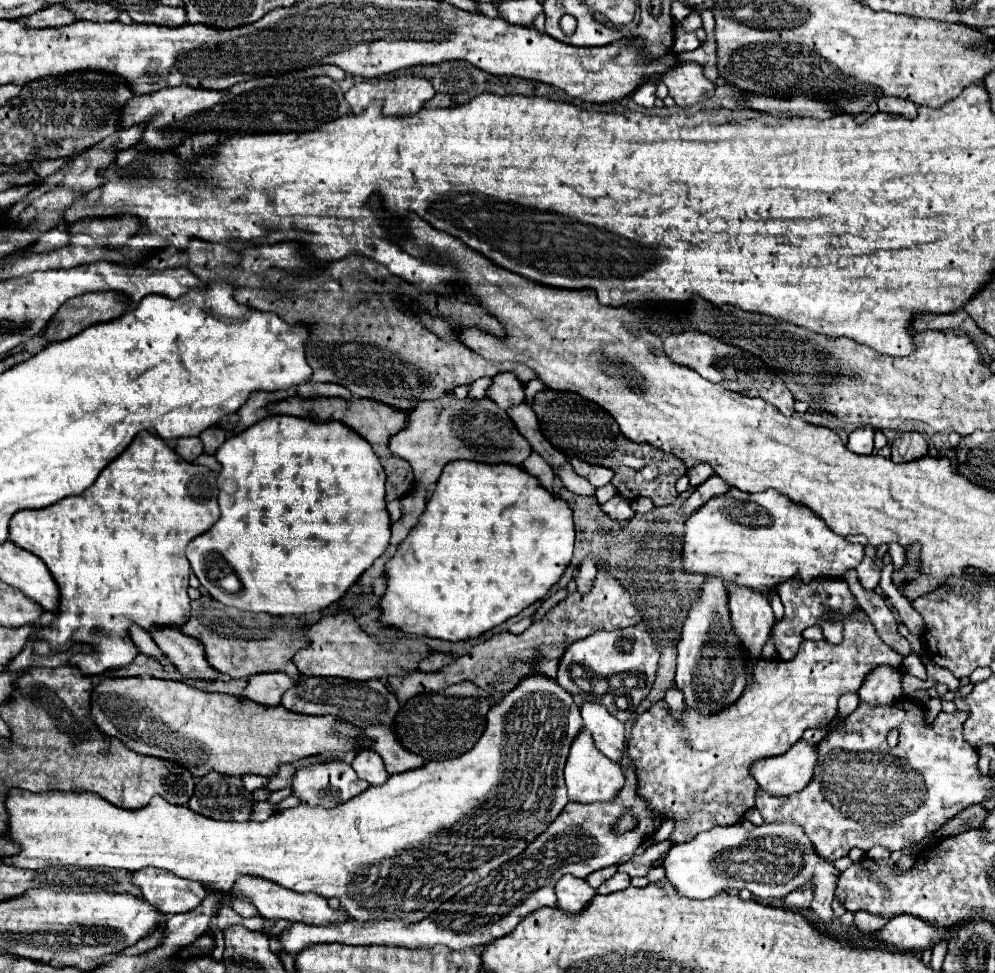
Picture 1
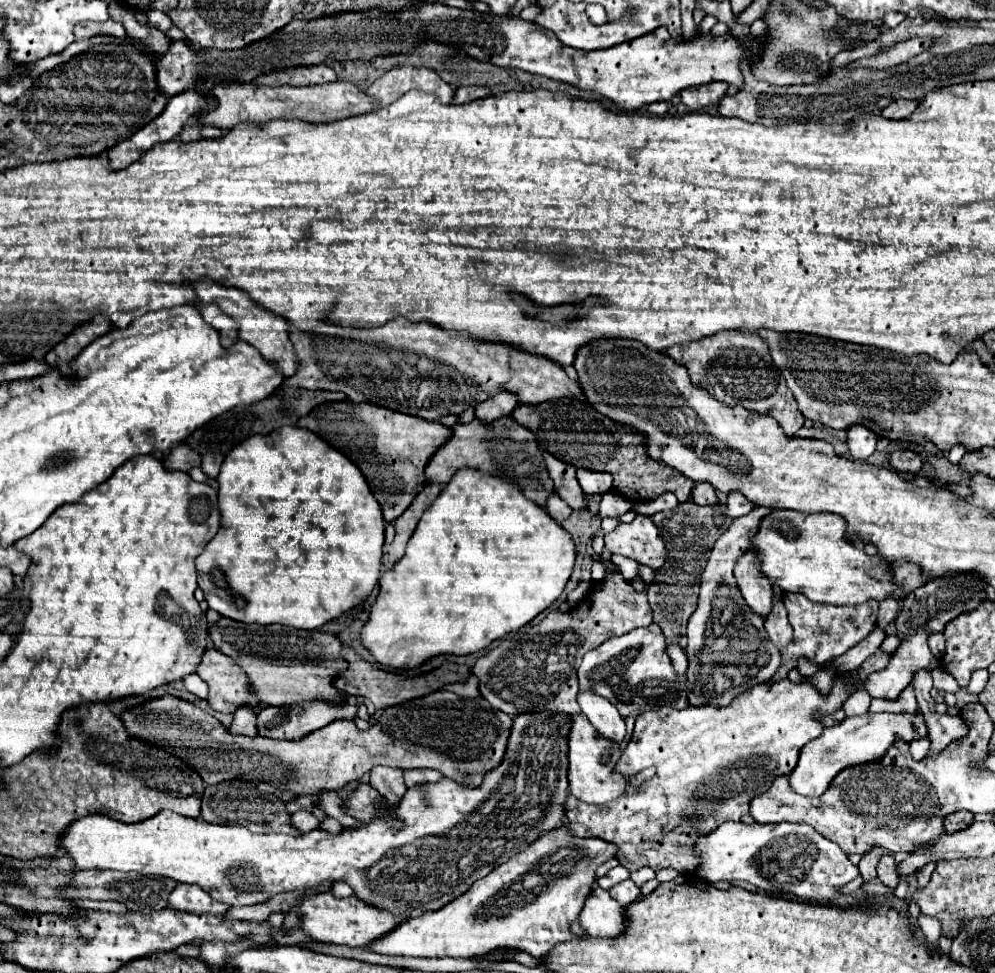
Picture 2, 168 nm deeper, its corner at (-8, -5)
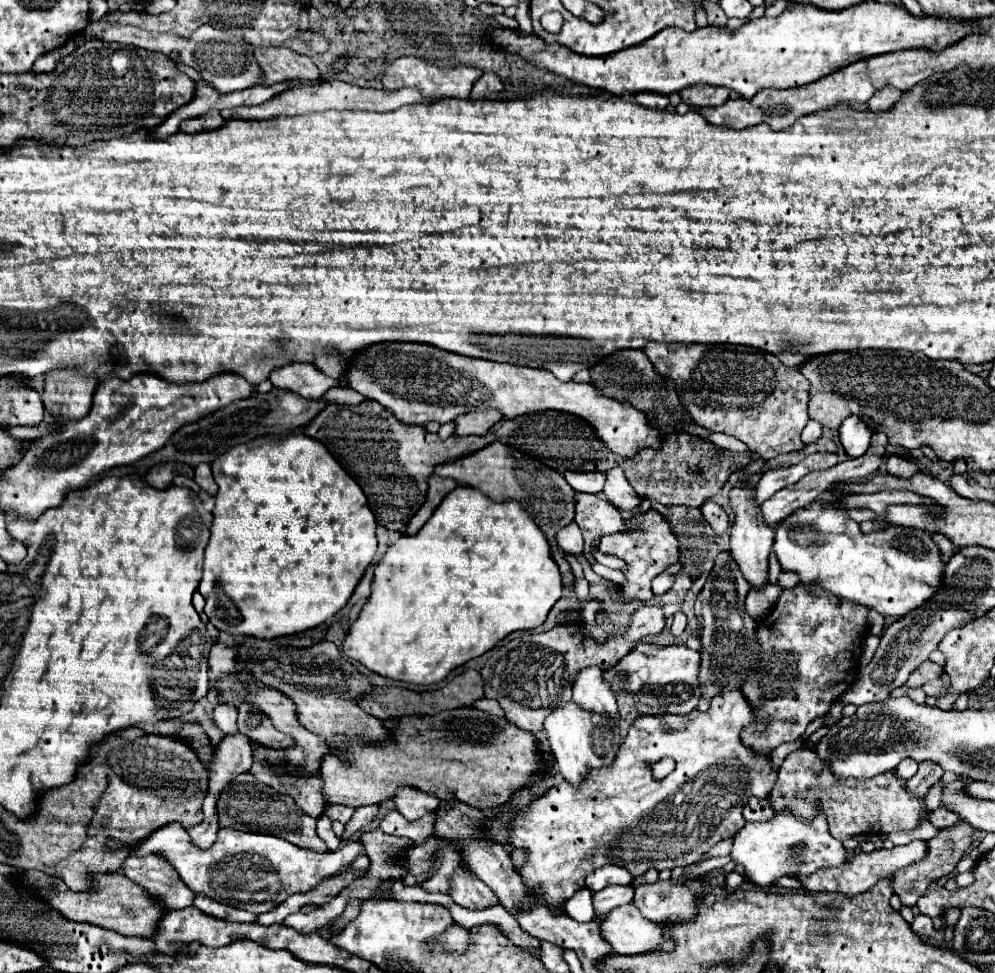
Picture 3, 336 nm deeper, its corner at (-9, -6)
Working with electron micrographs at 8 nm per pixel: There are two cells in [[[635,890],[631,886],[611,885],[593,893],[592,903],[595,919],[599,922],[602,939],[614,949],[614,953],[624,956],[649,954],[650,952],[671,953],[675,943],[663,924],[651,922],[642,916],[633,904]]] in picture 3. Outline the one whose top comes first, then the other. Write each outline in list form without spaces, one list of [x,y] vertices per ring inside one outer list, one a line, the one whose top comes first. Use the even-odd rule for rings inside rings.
[[[611,885],[604,890],[593,893],[592,903],[594,907],[595,919],[601,923],[606,919],[607,913],[614,908],[633,903],[635,890],[631,886]]]
[[[633,903],[614,908],[610,913],[607,913],[606,919],[603,919],[599,925],[602,939],[610,944],[617,955],[635,956],[650,952],[671,953],[674,951],[674,939],[664,929],[664,925],[651,922],[648,918],[643,917]]]

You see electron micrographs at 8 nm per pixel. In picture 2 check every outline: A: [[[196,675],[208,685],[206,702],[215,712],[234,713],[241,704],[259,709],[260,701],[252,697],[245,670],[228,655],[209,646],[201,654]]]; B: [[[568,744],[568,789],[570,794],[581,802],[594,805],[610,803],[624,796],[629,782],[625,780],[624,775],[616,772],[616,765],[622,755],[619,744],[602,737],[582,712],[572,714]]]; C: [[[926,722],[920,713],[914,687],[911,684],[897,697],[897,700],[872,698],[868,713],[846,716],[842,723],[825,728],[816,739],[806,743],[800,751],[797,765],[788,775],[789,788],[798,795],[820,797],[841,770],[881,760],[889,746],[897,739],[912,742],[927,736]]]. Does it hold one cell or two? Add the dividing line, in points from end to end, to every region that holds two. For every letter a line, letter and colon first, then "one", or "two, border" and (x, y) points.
A: one
B: one
C: two, border (919, 712), (915, 714), (868, 713)

